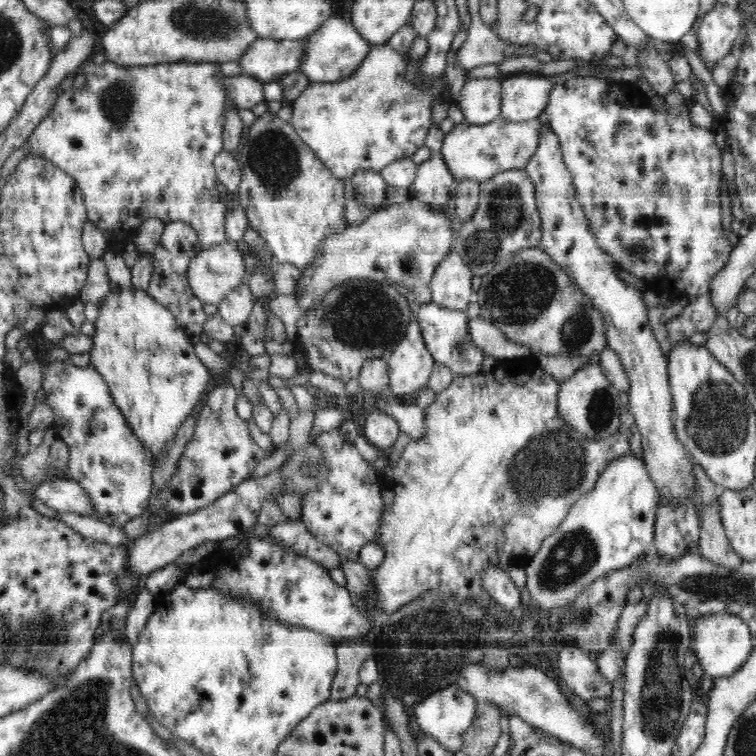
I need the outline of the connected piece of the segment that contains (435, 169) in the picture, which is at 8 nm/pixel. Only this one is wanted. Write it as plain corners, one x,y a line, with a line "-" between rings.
441,154
417,166
412,189
420,202
432,208
446,208
450,188
454,186
454,176
445,167

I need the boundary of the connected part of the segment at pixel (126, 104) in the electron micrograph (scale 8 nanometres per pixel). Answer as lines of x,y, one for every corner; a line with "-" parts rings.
93,59
87,60
84,66
80,67
86,85
83,88
69,88
58,96
54,108
48,112
41,124
36,126
33,134
28,137
28,148
31,156
42,158
56,168
60,168
66,175
71,176
84,197
84,206
88,213
88,220
92,220
98,229
108,230
110,236
118,239
122,236
122,230
132,232
140,228
140,223
148,218
159,218
162,222
184,221
194,228
202,248
214,247
216,244
223,244
226,240
225,216
228,211
224,201
220,200
220,192
216,189
218,184
214,158
223,150
223,132
226,124
224,106
227,104
227,93
222,85
222,70
219,63
170,63
156,66
144,67
118,67
106,59
102,64
94,63

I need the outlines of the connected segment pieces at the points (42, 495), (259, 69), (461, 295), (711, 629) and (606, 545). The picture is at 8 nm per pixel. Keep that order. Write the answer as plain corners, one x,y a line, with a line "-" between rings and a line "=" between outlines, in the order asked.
72,477
44,481
35,487
34,494
57,512
75,512
80,516
92,517
88,495
=
257,38
238,60
242,74
260,82
279,81
285,74
300,69
305,39
276,40
=
451,250
431,276
432,301
452,311
466,311
472,296
473,276
463,258
=
726,612
694,619
693,636
693,652
696,655
694,659
698,660
712,680
731,678
748,662
755,643
747,623
739,615
732,616
=
632,453
620,455
619,458
611,460
592,487
590,494
580,495
580,498
570,507
556,532
543,540
540,550
525,567
526,587
536,607
542,608
545,615
566,610
600,577
608,576
614,571
619,571
619,568
627,567
652,547
655,536
654,528
656,528
656,504
659,498
659,492
653,480
648,477
645,460
642,457
638,458

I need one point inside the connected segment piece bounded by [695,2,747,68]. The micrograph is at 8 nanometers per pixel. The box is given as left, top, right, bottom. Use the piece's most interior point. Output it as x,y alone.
719,28

